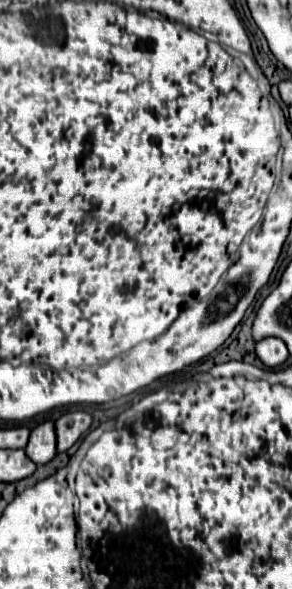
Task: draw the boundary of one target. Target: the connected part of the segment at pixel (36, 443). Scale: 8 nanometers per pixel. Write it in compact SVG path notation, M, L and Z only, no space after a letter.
M44 421L32 429L30 441L26 445L26 455L36 463L44 465L56 455L56 429L54 421Z

